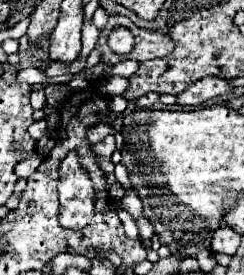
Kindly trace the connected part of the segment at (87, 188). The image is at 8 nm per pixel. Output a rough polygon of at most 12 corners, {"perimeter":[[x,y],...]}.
{"perimeter":[[73,150],[61,162],[59,222],[81,230],[95,216],[95,188]]}

